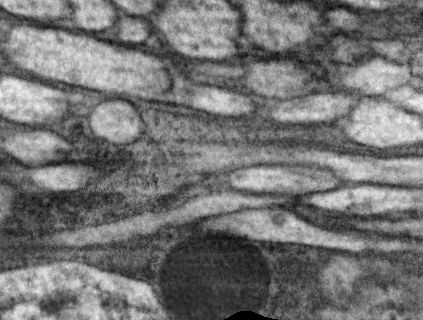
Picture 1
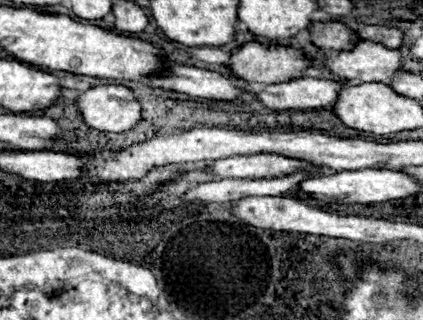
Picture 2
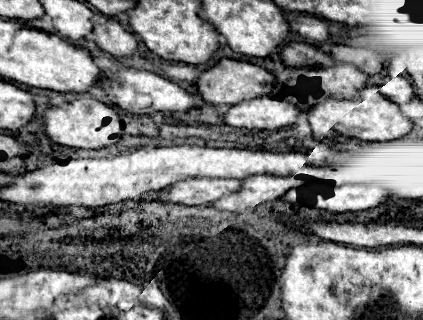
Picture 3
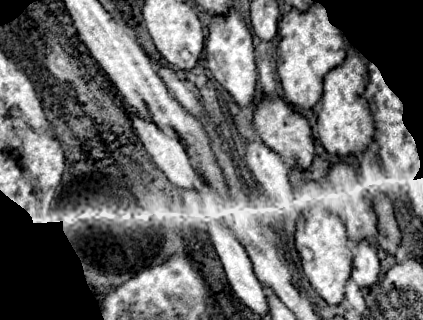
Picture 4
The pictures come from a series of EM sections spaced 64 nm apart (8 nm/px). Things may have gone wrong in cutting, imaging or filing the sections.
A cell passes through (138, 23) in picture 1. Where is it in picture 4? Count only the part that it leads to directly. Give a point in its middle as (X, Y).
(264, 11)

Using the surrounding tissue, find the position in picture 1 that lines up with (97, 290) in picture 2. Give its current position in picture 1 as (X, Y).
(96, 303)

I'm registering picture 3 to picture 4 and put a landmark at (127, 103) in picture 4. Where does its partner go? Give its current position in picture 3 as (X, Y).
(115, 201)

